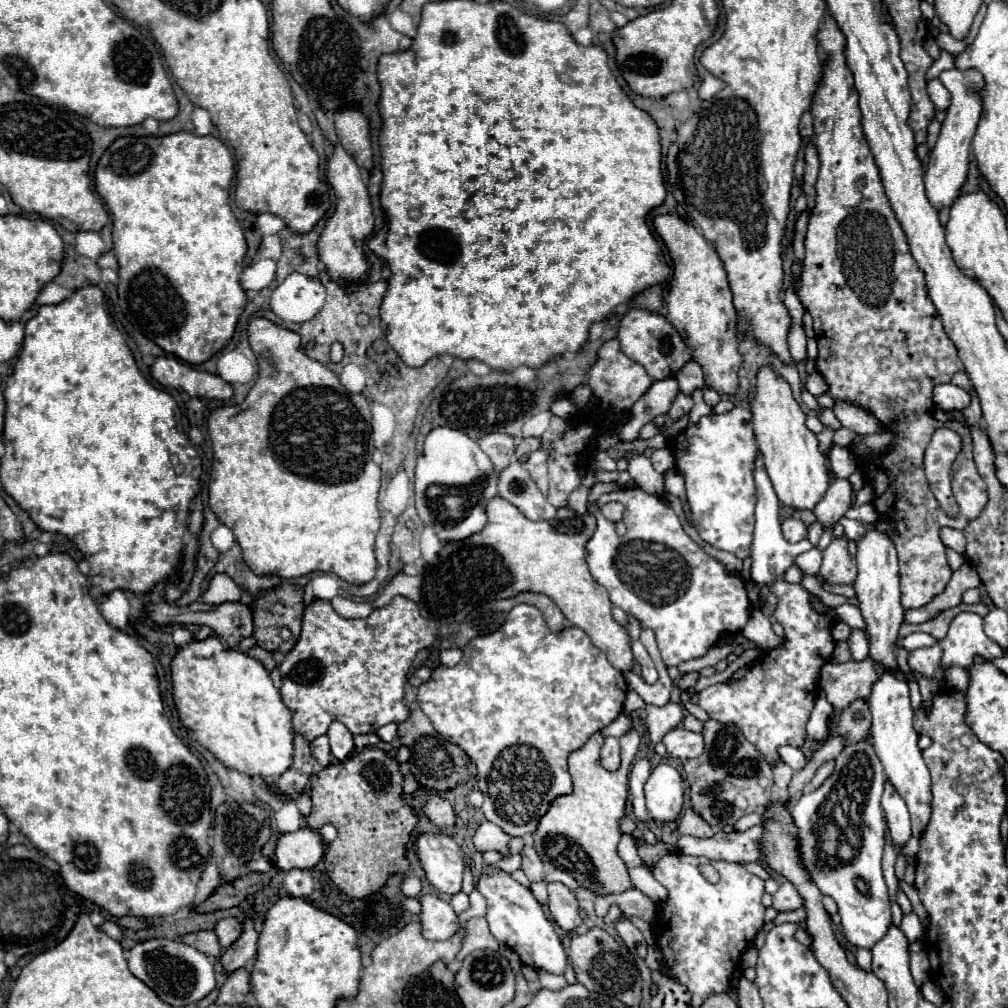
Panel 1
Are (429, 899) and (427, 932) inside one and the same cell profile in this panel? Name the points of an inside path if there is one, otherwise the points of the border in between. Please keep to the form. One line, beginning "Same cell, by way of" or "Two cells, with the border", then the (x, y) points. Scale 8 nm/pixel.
Same cell, by way of (433, 933)

